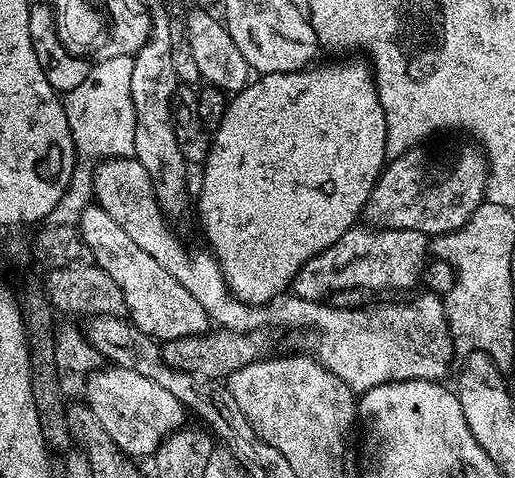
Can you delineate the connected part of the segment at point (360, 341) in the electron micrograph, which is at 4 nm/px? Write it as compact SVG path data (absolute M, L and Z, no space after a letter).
M106 158L92 168L93 198L96 206L107 209L108 215L123 228L123 233L155 257L199 305L218 328L226 331L254 331L260 327L310 327L321 334L319 358L335 377L342 379L355 393L375 385L411 381L412 379L444 380L455 360L453 338L445 316L442 296L421 295L414 303L381 303L378 307L328 307L328 302L300 299L289 293L268 305L250 307L239 301L225 283L217 259L202 249L192 255L181 239L169 228L167 218L147 177L147 169L134 158Z

